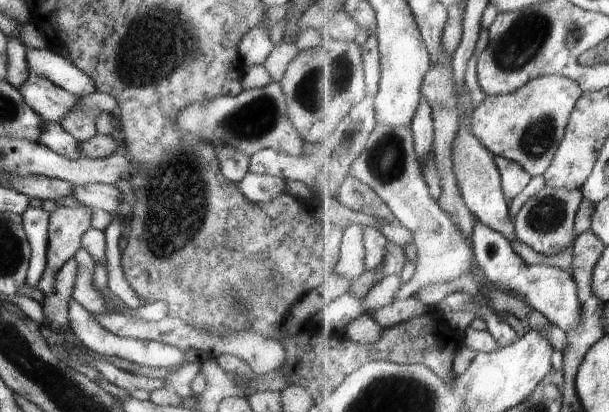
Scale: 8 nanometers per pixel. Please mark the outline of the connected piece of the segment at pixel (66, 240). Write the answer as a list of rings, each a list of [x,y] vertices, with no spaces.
[[[87,206],[58,207],[48,213],[47,254],[45,268],[37,282],[44,297],[53,292],[53,282],[59,268],[80,248],[81,234],[90,228],[92,210]]]

